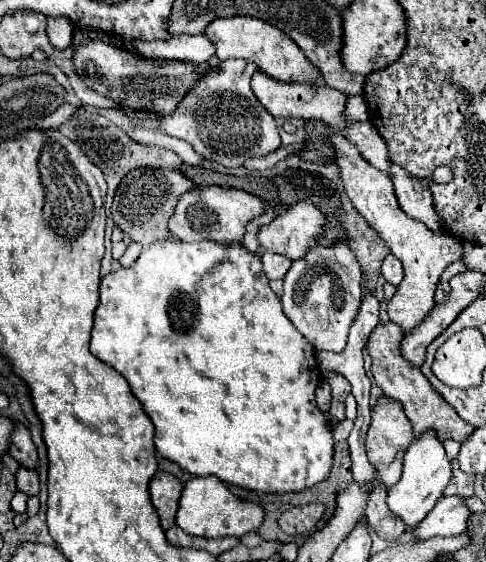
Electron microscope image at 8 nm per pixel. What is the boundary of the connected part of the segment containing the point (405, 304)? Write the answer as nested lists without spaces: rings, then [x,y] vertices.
[[[328,125],[328,139],[336,151],[334,163],[352,205],[366,219],[366,223],[384,239],[392,255],[396,255],[404,265],[404,279],[398,285],[396,295],[388,301],[388,317],[392,323],[402,327],[404,335],[408,335],[408,331],[412,331],[412,327],[416,327],[416,323],[420,323],[420,319],[424,319],[424,315],[428,315],[428,311],[432,311],[432,307],[436,305],[434,293],[438,277],[450,263],[462,259],[464,247],[462,243],[454,241],[454,237],[446,233],[432,233],[430,229],[426,229],[424,223],[400,211],[400,205],[396,203],[396,195],[392,191],[392,179],[388,179],[386,173],[364,161],[356,147],[352,147],[352,143],[332,125]]]

